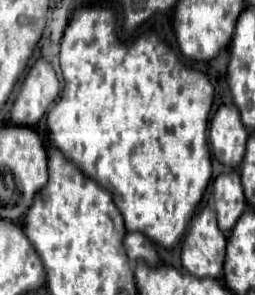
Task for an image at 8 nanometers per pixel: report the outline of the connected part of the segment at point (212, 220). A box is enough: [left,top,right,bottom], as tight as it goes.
[181,206,227,278]

